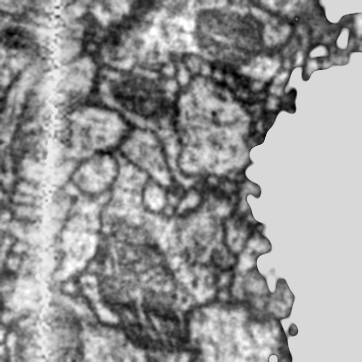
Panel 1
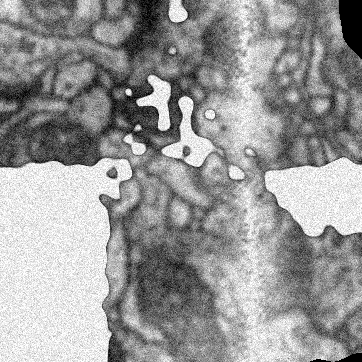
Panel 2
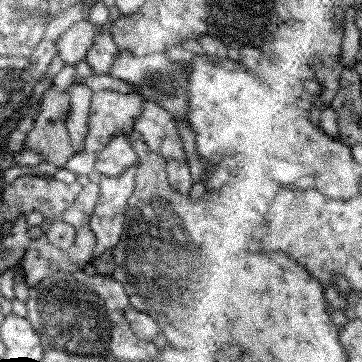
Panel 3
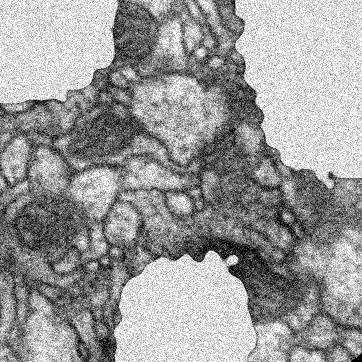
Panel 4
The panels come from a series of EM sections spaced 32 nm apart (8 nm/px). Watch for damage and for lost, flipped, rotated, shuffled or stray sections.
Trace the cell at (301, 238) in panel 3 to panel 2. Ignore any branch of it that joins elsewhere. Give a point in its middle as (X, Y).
(316, 263)

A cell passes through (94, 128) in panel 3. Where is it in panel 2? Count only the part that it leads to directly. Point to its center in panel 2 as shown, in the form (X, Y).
(121, 153)

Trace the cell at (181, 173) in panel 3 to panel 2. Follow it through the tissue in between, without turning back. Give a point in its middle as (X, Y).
(179, 212)

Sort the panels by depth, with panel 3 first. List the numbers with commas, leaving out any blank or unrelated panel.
3, 1, 4, 2

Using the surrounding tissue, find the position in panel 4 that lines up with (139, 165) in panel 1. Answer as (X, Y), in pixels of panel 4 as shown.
(145, 188)

